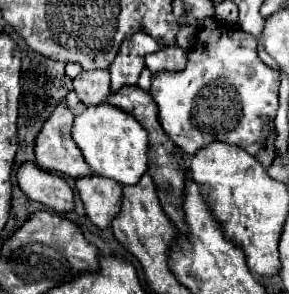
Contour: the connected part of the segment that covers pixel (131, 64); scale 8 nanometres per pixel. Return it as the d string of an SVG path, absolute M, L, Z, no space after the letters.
M135 33L133 37L125 39L113 65L109 67L111 93L117 93L125 85L137 85L137 79L145 67L145 55L155 53L159 49L159 43L145 33Z

